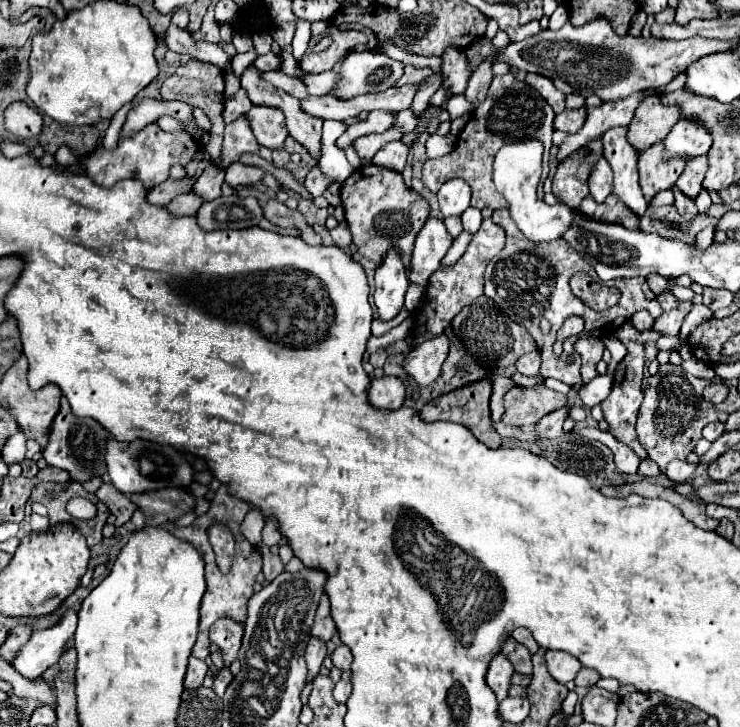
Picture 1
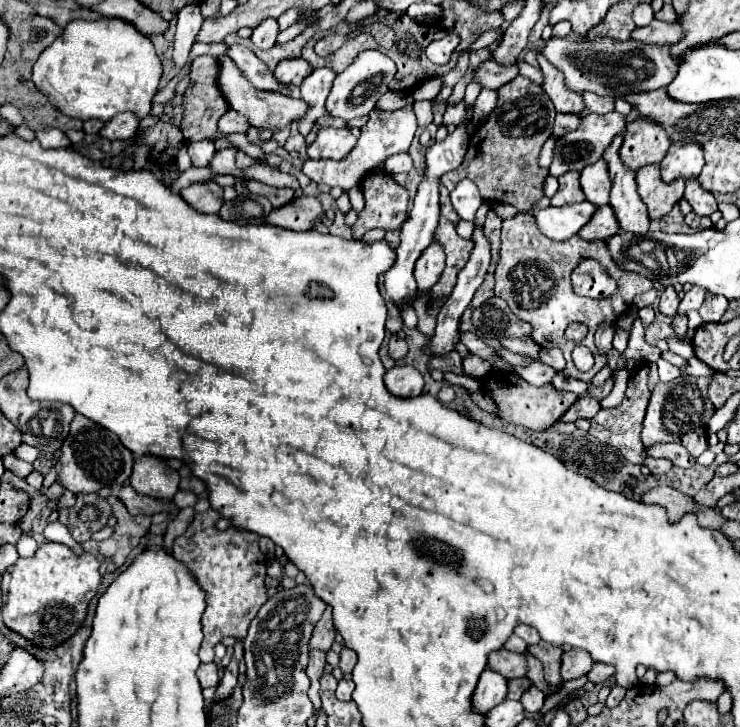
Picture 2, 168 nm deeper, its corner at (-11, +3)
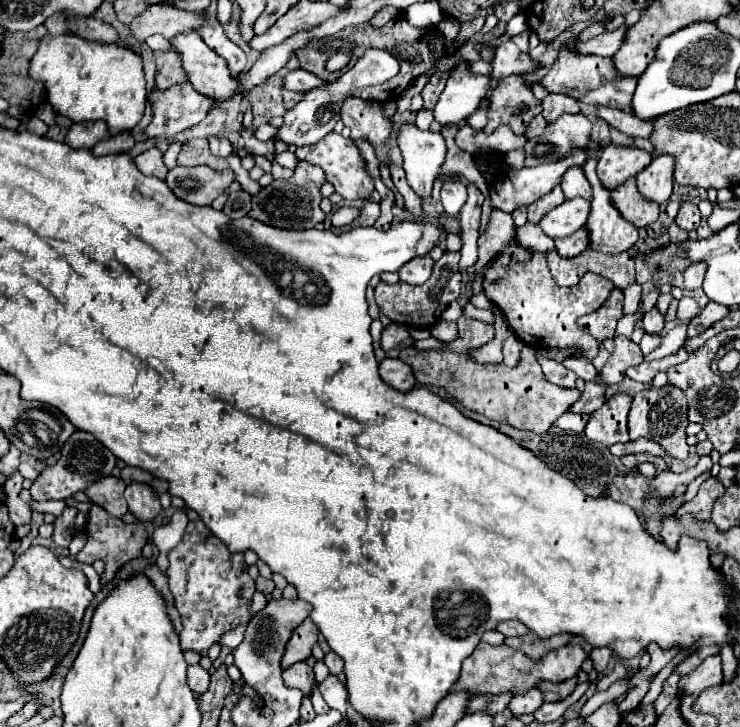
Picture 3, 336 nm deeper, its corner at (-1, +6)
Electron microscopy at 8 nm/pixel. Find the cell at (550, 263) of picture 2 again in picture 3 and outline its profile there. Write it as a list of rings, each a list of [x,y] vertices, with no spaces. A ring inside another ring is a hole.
[[[516,241],[508,243],[484,275],[484,293],[504,311],[512,331],[528,347],[574,347],[588,359],[594,359],[598,345],[586,345],[586,331],[578,327],[578,317],[596,311],[614,289],[612,281],[586,273],[584,281],[570,287],[558,287],[548,273],[546,255],[520,247]]]

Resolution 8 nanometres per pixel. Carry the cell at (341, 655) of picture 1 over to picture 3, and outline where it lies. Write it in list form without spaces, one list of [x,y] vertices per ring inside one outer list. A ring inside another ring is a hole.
[[[330,651],[330,653],[324,657],[324,663],[326,663],[326,667],[330,669],[330,673],[332,673],[332,675],[342,673],[342,669],[344,669],[344,661],[342,661],[342,657],[340,657],[340,655],[336,655],[334,651]]]

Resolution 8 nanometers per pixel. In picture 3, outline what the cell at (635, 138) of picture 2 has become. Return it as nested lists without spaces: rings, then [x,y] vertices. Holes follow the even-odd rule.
[[[606,145],[600,153],[596,173],[606,189],[616,189],[650,165],[652,157],[638,147]]]

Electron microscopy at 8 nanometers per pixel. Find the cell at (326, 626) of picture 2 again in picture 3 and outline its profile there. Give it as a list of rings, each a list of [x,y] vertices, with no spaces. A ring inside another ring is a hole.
[[[306,619],[302,625],[298,625],[292,631],[290,641],[286,643],[286,651],[280,661],[282,669],[288,669],[290,665],[294,665],[298,661],[308,659],[312,655],[312,645],[316,643],[316,639],[318,639],[318,629],[314,627],[312,619]]]

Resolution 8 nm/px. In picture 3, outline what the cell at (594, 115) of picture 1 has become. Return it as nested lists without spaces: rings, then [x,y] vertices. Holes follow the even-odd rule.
[[[562,115],[560,119],[550,123],[542,135],[526,141],[524,165],[534,167],[562,159],[562,155],[566,155],[566,151],[570,151],[574,143],[588,143],[590,131],[592,123],[584,115]]]

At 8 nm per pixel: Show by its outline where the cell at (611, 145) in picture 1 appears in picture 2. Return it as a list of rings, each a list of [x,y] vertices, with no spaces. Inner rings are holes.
[[[616,136],[604,152],[604,160],[608,162],[610,178],[612,178],[612,192],[610,192],[610,206],[620,222],[622,230],[634,234],[646,234],[650,226],[648,208],[642,202],[638,188],[636,188],[636,172],[628,170],[628,166],[620,158],[622,136]]]

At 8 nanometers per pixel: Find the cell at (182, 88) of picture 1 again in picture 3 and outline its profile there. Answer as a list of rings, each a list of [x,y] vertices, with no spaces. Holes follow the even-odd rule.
[[[154,51],[154,59],[156,59],[156,85],[160,89],[168,89],[182,81],[188,81],[174,51]]]

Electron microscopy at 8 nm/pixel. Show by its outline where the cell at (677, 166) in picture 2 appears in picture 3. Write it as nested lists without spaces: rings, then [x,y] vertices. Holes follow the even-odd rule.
[[[670,155],[654,157],[652,163],[646,167],[646,171],[638,173],[636,177],[640,195],[658,205],[670,199],[672,181],[674,181],[674,159],[670,159]]]

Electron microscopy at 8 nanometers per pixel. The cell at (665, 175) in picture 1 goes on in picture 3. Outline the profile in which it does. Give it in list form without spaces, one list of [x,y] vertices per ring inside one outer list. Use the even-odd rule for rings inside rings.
[[[628,179],[622,187],[614,189],[610,193],[610,201],[620,211],[620,215],[626,221],[630,221],[636,229],[652,225],[660,213],[658,203],[646,203],[646,199],[638,195],[638,189],[634,187],[634,179]]]

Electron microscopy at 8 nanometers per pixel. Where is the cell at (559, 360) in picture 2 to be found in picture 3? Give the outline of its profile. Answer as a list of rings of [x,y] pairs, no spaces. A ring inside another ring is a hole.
[[[570,357],[570,359],[564,361],[564,367],[576,371],[576,373],[580,375],[580,379],[584,379],[584,381],[590,381],[590,379],[594,379],[594,377],[598,375],[598,371],[594,369],[592,361],[590,361],[590,359],[584,359],[584,357],[582,357],[582,359]]]

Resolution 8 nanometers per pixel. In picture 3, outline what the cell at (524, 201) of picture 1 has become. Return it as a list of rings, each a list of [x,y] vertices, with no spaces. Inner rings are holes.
[[[570,199],[564,201],[560,207],[556,207],[554,211],[550,211],[542,219],[540,227],[552,239],[568,237],[586,225],[588,213],[590,213],[590,203],[586,199]]]

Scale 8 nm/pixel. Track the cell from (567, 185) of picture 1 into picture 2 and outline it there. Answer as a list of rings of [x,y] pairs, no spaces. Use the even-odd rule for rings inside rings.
[[[566,172],[558,178],[560,188],[558,192],[552,196],[550,204],[552,206],[564,206],[564,204],[576,204],[576,202],[584,202],[584,194],[580,190],[580,180],[578,180],[578,172]]]

